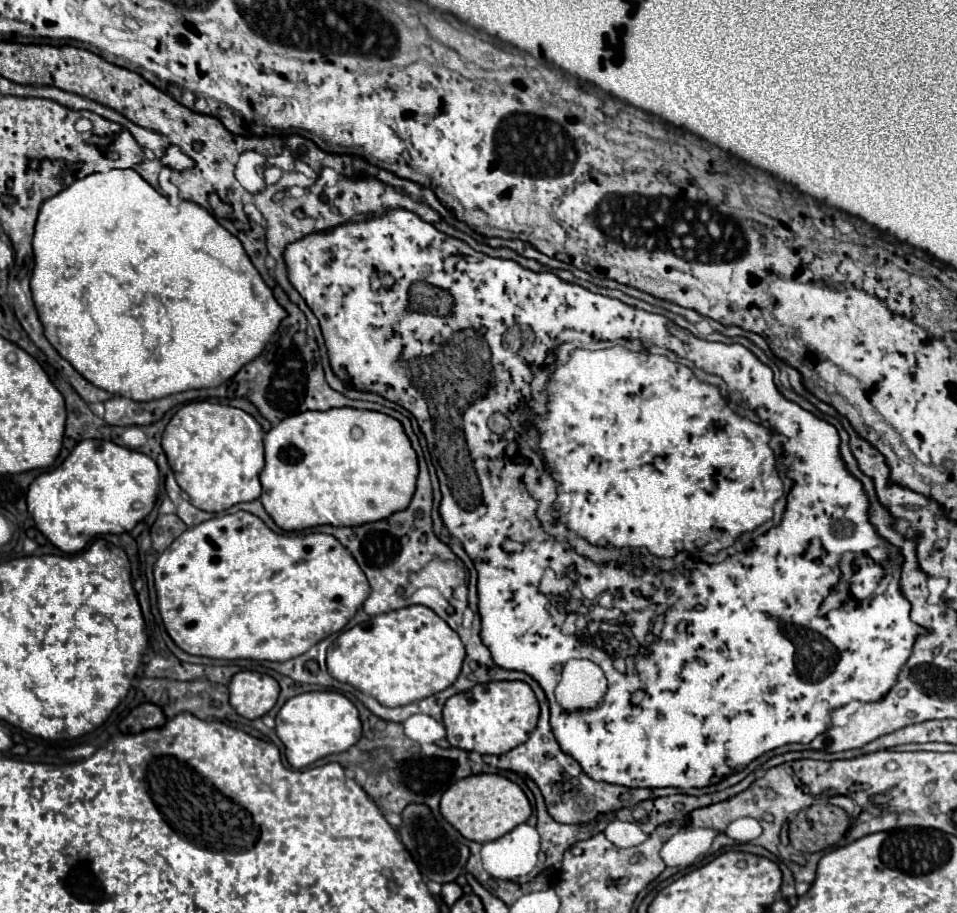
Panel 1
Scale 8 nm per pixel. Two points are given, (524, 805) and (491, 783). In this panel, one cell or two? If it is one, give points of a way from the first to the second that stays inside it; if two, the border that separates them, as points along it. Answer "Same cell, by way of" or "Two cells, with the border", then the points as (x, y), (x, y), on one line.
Same cell, by way of (512, 802)

